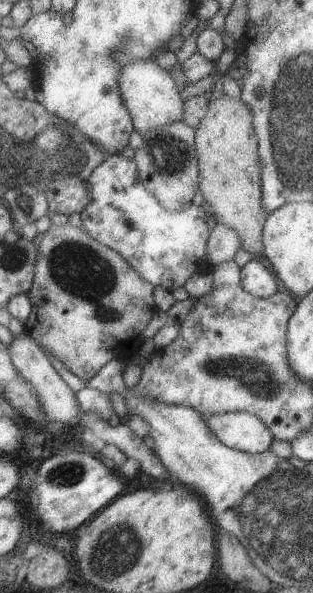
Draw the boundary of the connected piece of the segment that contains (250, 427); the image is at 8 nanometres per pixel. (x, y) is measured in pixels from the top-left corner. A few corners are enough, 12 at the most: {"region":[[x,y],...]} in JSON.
{"region":[[248,413],[212,415],[206,425],[232,451],[262,455],[270,429]]}

